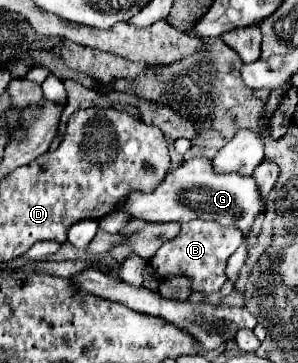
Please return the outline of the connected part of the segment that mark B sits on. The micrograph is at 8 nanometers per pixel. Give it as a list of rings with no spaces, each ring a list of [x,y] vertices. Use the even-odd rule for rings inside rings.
[[[193,220],[187,224],[181,224],[181,232],[167,240],[155,256],[149,260],[149,266],[159,274],[161,278],[167,276],[187,276],[191,290],[193,292],[219,292],[223,282],[227,280],[225,276],[225,264],[227,258],[243,244],[243,232],[233,226],[221,226],[217,222],[207,222],[207,220]]]

